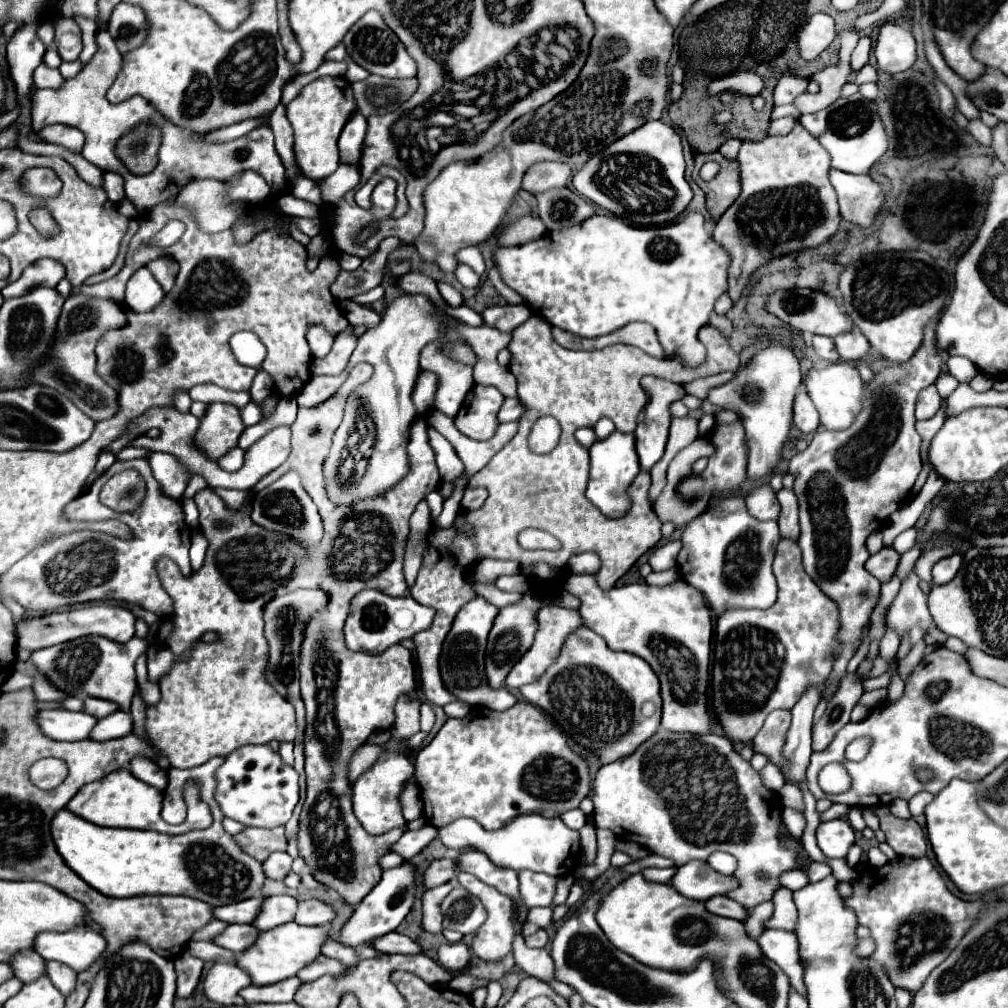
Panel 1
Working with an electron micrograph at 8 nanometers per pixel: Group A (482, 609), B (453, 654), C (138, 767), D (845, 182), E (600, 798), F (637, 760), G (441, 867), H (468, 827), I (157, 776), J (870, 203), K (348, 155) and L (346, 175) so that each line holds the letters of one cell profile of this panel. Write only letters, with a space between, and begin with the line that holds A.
A B
C I
D J
E F
G
H
K
L

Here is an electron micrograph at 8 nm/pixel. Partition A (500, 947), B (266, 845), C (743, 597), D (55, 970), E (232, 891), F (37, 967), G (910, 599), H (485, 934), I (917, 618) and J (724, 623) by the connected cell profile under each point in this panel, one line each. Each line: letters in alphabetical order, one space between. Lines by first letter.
A H
B
C
D
E
F
G I
J

